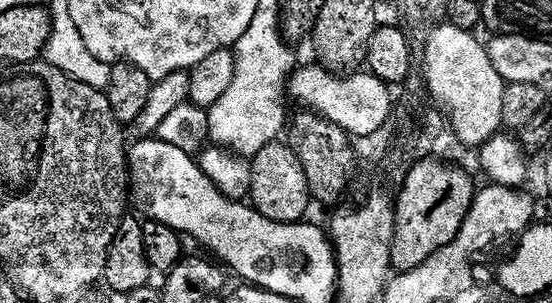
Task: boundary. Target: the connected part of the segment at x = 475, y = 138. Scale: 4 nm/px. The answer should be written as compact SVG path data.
M442 25L432 28L428 35L423 70L432 102L449 114L449 123L459 142L480 149L502 130L505 78L491 65L488 46L480 43L474 32Z

